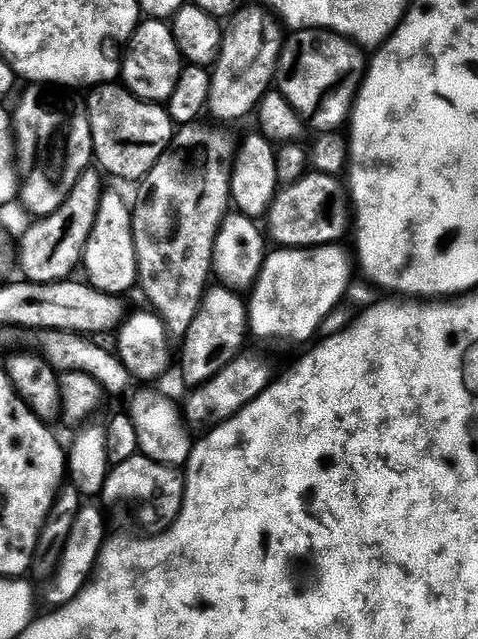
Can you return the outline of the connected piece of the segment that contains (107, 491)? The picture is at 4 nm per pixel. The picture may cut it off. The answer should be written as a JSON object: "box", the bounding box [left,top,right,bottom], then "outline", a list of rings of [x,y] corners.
{"box":[102,453,184,532],"outline":[[[138,453],[129,460],[110,467],[102,488],[102,505],[120,506],[135,521],[135,526],[139,529],[136,531],[162,532],[175,523],[181,512],[184,485],[184,475],[176,467],[166,466]]]}

